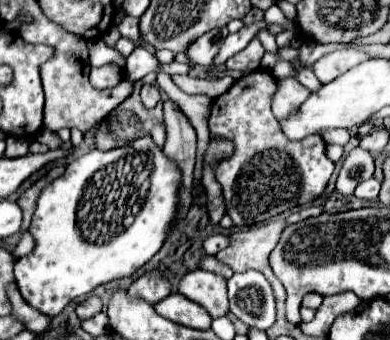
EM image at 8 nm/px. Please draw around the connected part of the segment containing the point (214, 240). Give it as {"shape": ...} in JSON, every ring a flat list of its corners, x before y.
{"shape":[[216,233,216,235,210,235,204,239,202,243,202,249,208,253,208,255,216,255,218,249,222,249,224,245,228,245,228,235,222,235,222,233]]}

